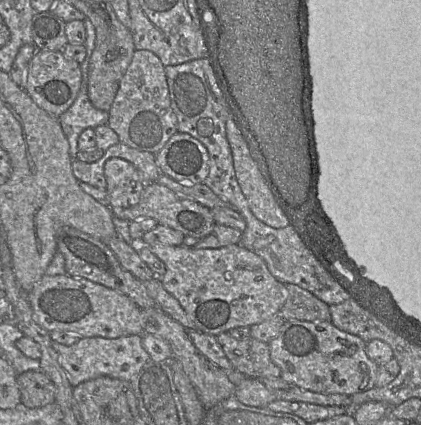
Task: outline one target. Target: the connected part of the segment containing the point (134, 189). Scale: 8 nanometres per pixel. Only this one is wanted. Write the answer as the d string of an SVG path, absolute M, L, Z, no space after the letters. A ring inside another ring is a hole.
M116 157L109 159L105 164L105 176L111 209L131 207L140 201L146 183L129 161Z

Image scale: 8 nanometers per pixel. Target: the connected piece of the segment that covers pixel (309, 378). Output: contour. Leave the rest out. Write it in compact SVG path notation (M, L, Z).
M286 321L279 334L269 343L272 361L280 368L280 377L288 383L322 394L354 394L376 386L378 365L366 353L366 342L360 337L338 329L331 321Z

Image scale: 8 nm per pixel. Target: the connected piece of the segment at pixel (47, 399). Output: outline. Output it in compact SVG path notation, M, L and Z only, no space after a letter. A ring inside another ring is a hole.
M25 371L17 375L20 403L27 408L39 408L55 402L55 388L41 371Z

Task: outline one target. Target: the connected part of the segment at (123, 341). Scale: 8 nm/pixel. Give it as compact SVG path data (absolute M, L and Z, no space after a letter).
M132 334L116 338L100 336L81 337L72 345L64 345L52 340L62 368L67 372L70 384L75 387L81 382L99 376L109 376L124 381L131 379L147 364L150 356L143 347L142 335Z

